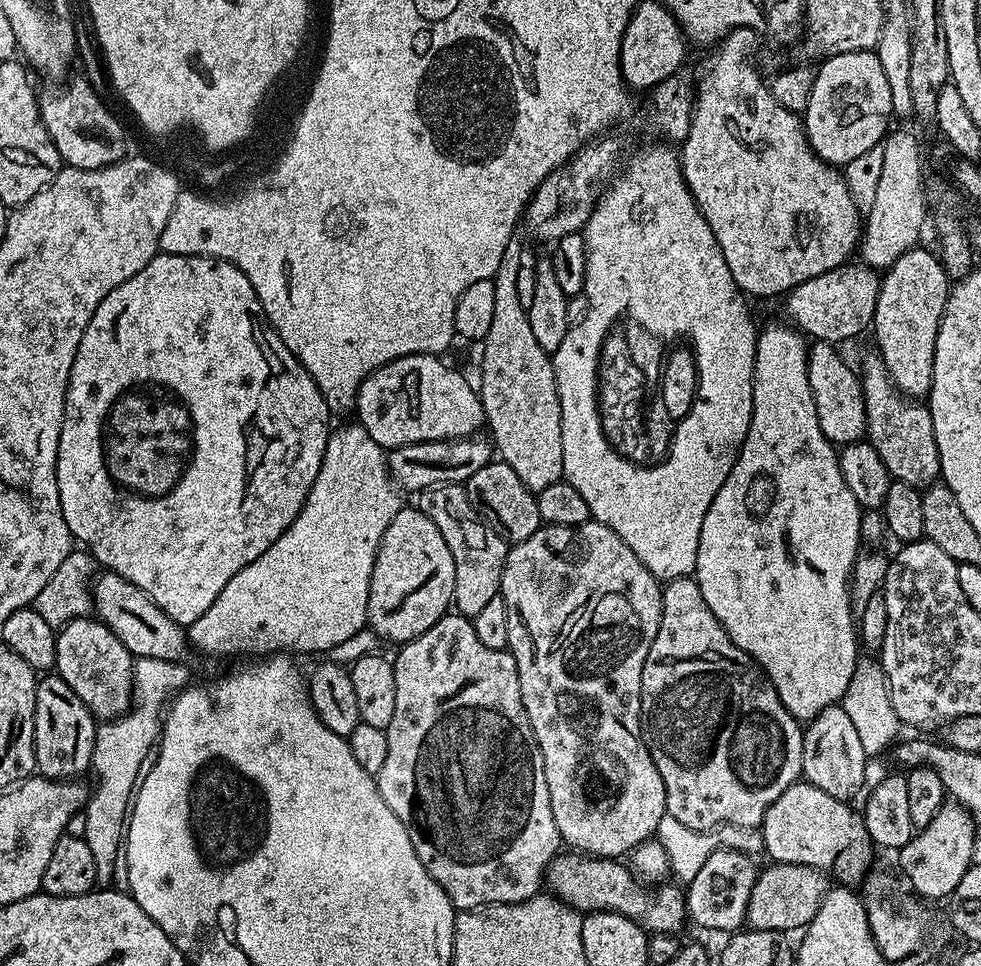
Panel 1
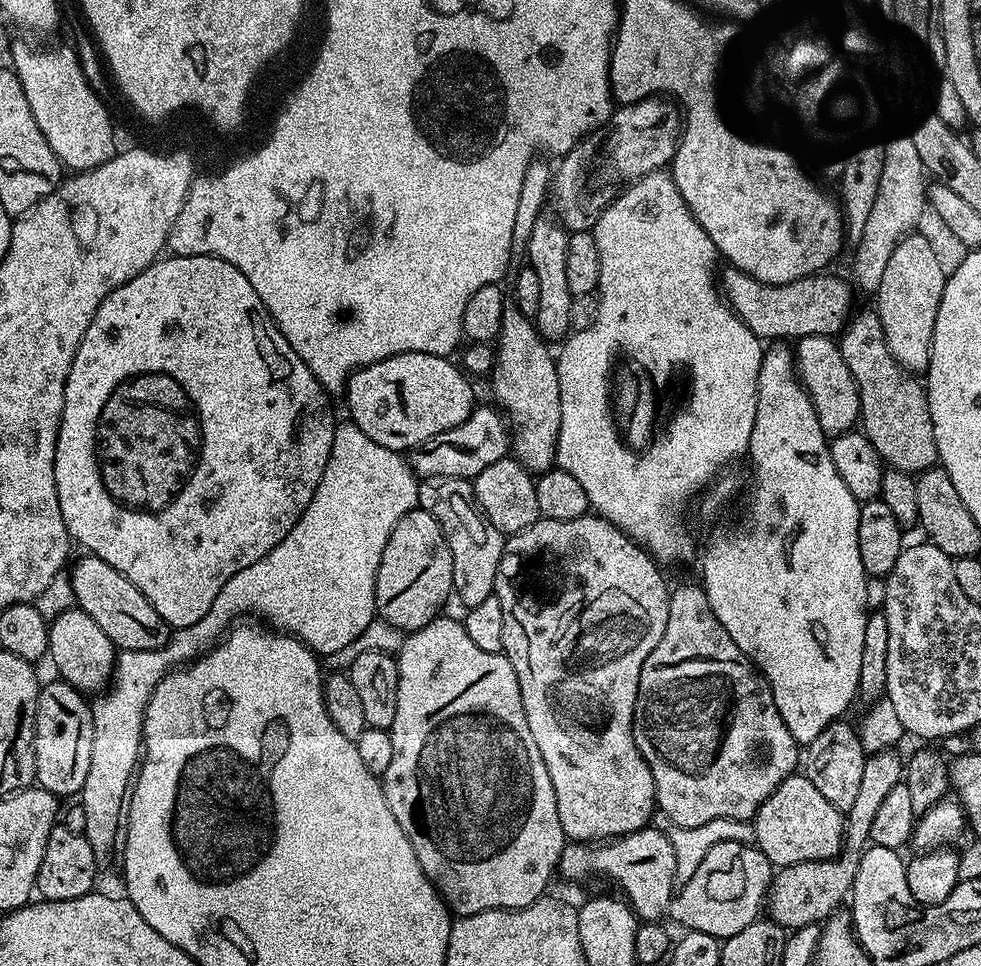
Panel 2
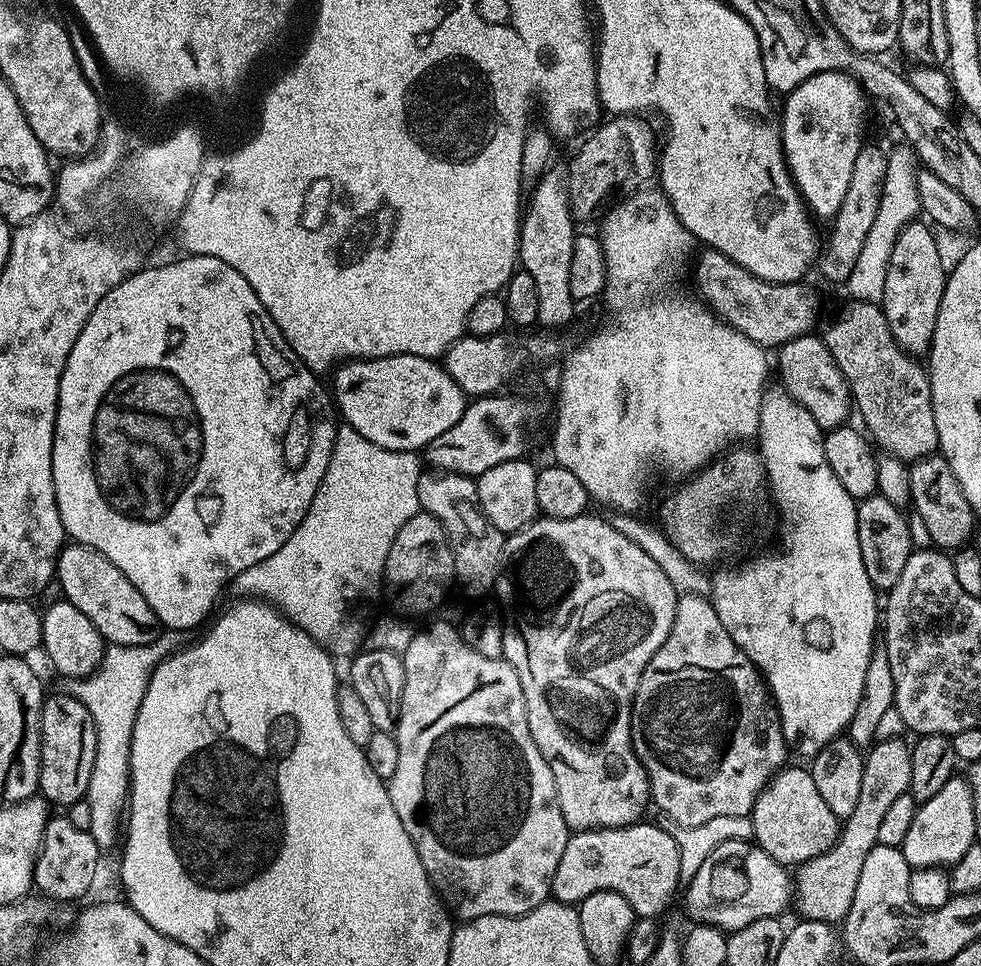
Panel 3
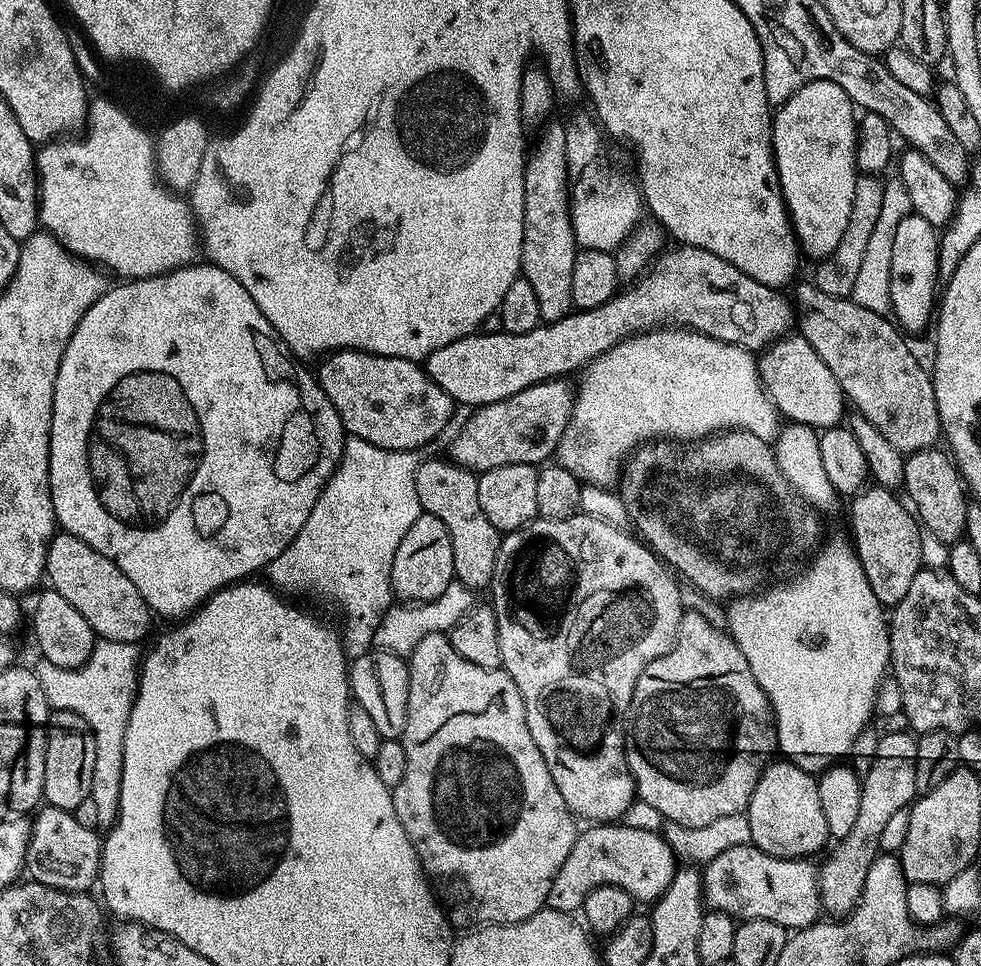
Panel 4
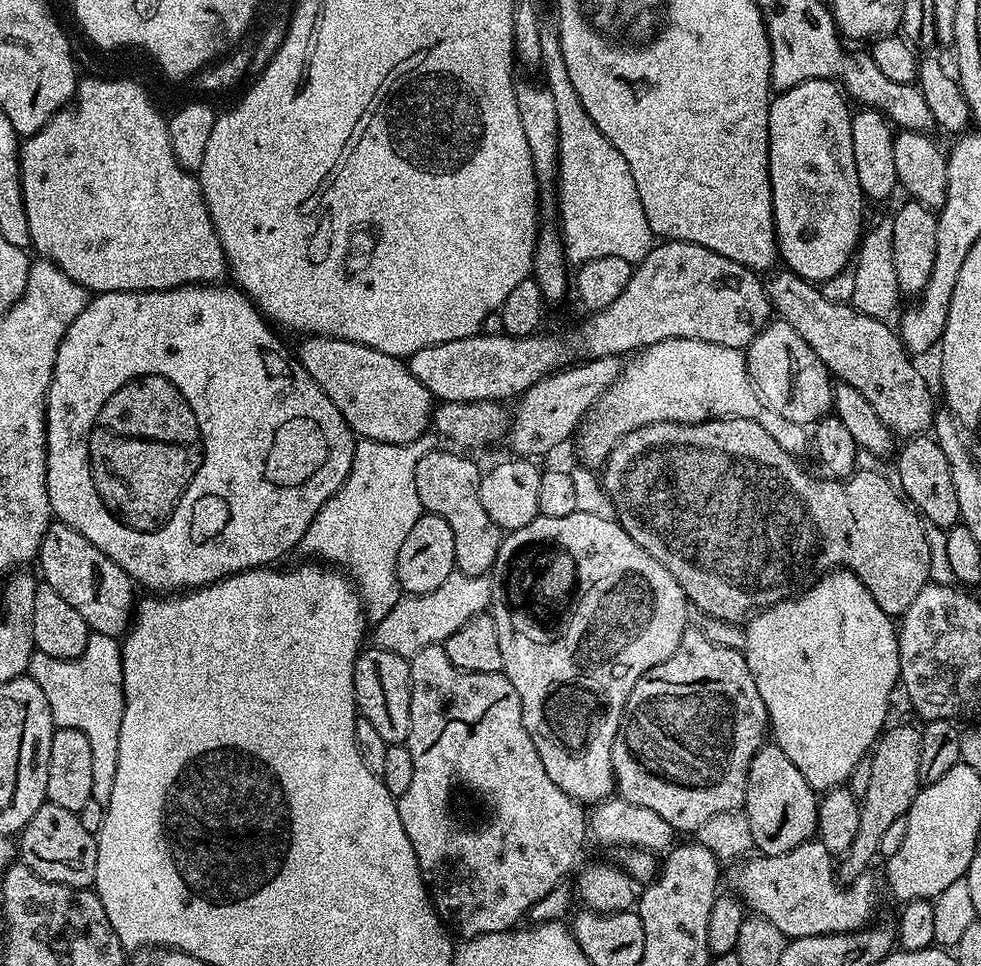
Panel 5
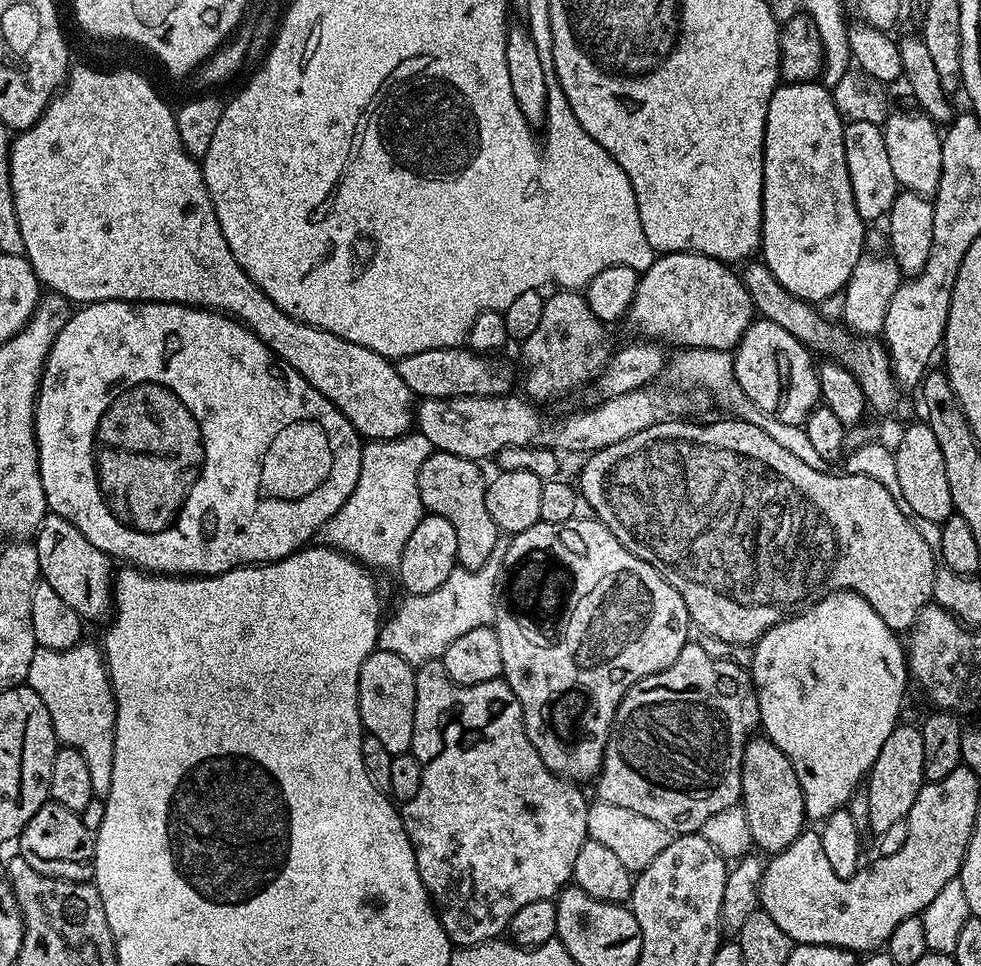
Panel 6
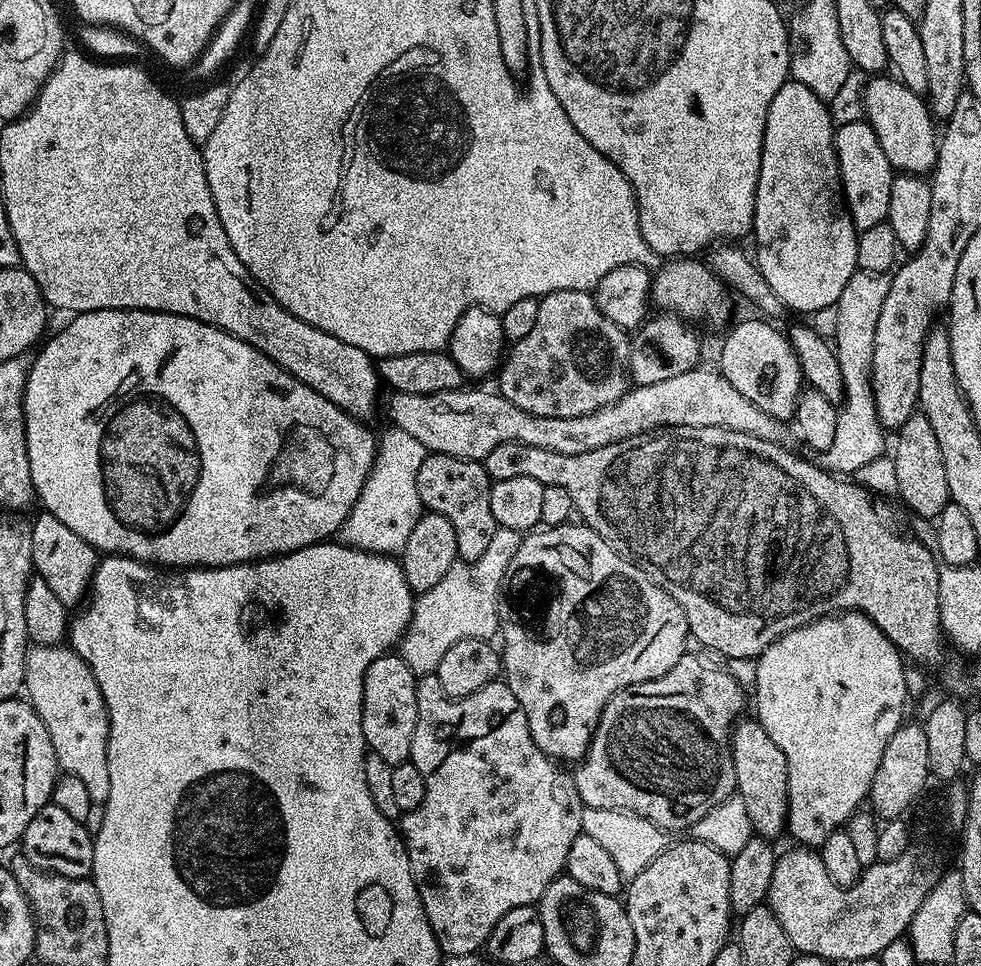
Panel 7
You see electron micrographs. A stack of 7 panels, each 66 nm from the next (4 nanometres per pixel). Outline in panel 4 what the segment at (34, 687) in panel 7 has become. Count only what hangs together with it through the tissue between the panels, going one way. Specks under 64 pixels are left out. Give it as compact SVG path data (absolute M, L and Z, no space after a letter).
M97 639L90 658L81 668L54 666L46 659L41 659L40 665L35 665L34 668L36 681L49 705L53 709L65 708L66 711L81 716L85 724L83 727L92 737L94 778L91 798L98 809L100 828L104 830L115 824L116 814L120 811L124 739L134 699L134 669L138 664L136 650L130 644Z

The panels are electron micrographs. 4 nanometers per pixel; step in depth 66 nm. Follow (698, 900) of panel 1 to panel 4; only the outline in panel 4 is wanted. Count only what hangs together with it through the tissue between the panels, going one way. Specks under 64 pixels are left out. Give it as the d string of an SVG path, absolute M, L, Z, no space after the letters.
M751 843L736 845L707 861L703 871L706 900L713 909L744 920L769 920L785 930L800 929L800 892L812 892L818 868L808 858L771 856Z

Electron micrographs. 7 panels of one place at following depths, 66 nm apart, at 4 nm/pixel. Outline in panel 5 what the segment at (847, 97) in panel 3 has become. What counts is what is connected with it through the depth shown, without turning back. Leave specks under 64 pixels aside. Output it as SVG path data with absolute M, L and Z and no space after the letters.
M817 78L783 89L777 95L780 97L777 100L775 97L768 106L768 173L772 183L775 244L779 259L784 259L783 267L809 282L832 280L847 264L849 267L862 239L860 210L866 203L850 142L853 113L848 112L841 89L836 89L830 81Z

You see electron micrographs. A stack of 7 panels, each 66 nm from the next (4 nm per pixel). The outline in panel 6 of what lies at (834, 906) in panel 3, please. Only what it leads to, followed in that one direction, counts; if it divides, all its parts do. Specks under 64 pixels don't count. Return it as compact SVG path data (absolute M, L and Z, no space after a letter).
M897 723L895 730L886 738L882 750L874 762L871 772L866 777L868 794L866 801L869 808L869 826L873 833L879 834L890 830L894 822L905 819L914 805L919 790L926 783L924 778L924 747L922 734L917 725Z

